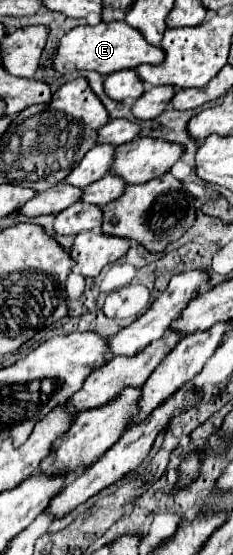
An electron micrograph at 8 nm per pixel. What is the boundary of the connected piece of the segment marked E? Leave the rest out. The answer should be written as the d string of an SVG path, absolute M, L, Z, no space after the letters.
M111 21L111 23L97 23L97 25L79 25L71 29L59 43L57 57L53 59L53 67L59 73L73 73L73 71L97 71L101 75L109 75L121 69L135 69L141 63L159 65L165 59L161 47L147 43L135 27L127 25L125 21Z

